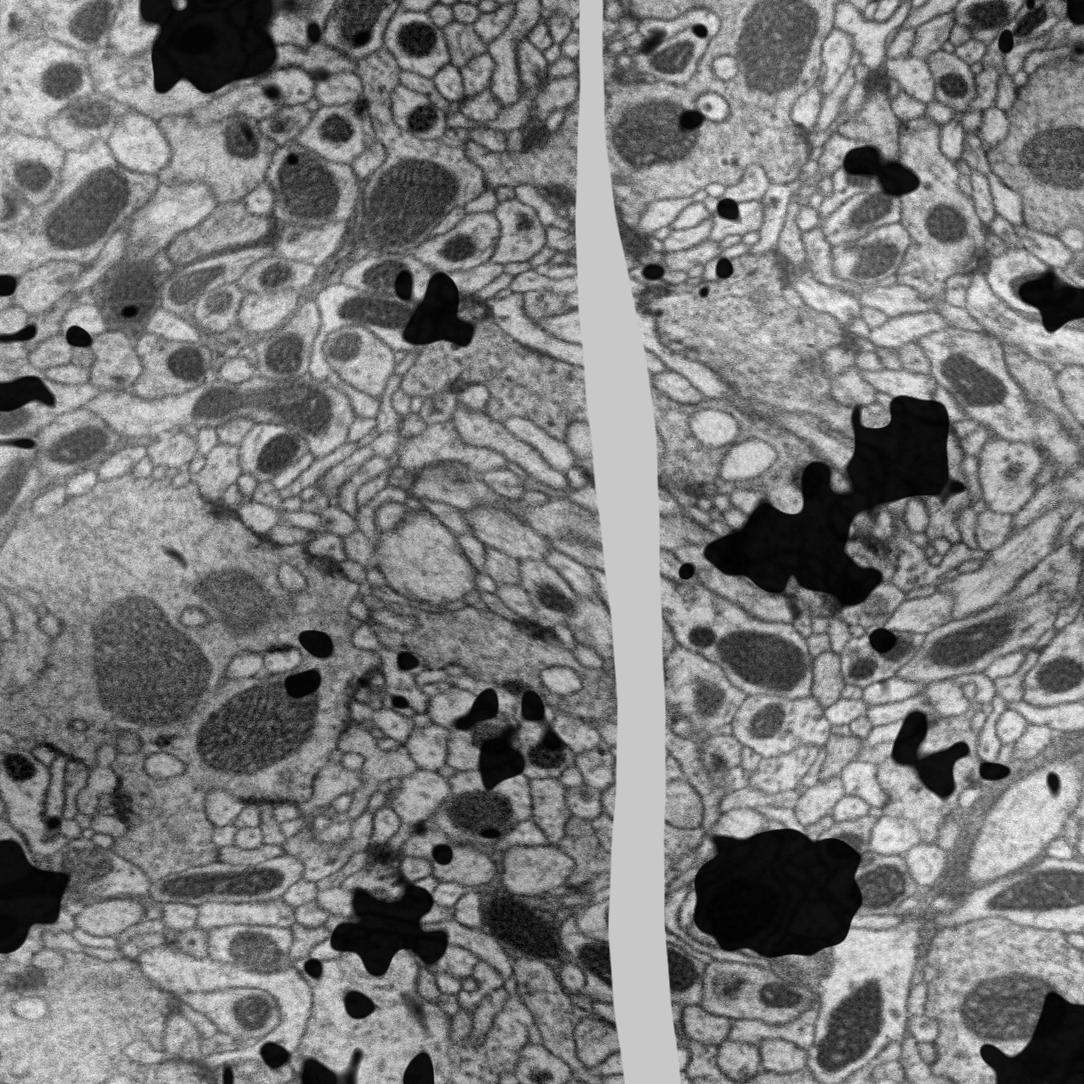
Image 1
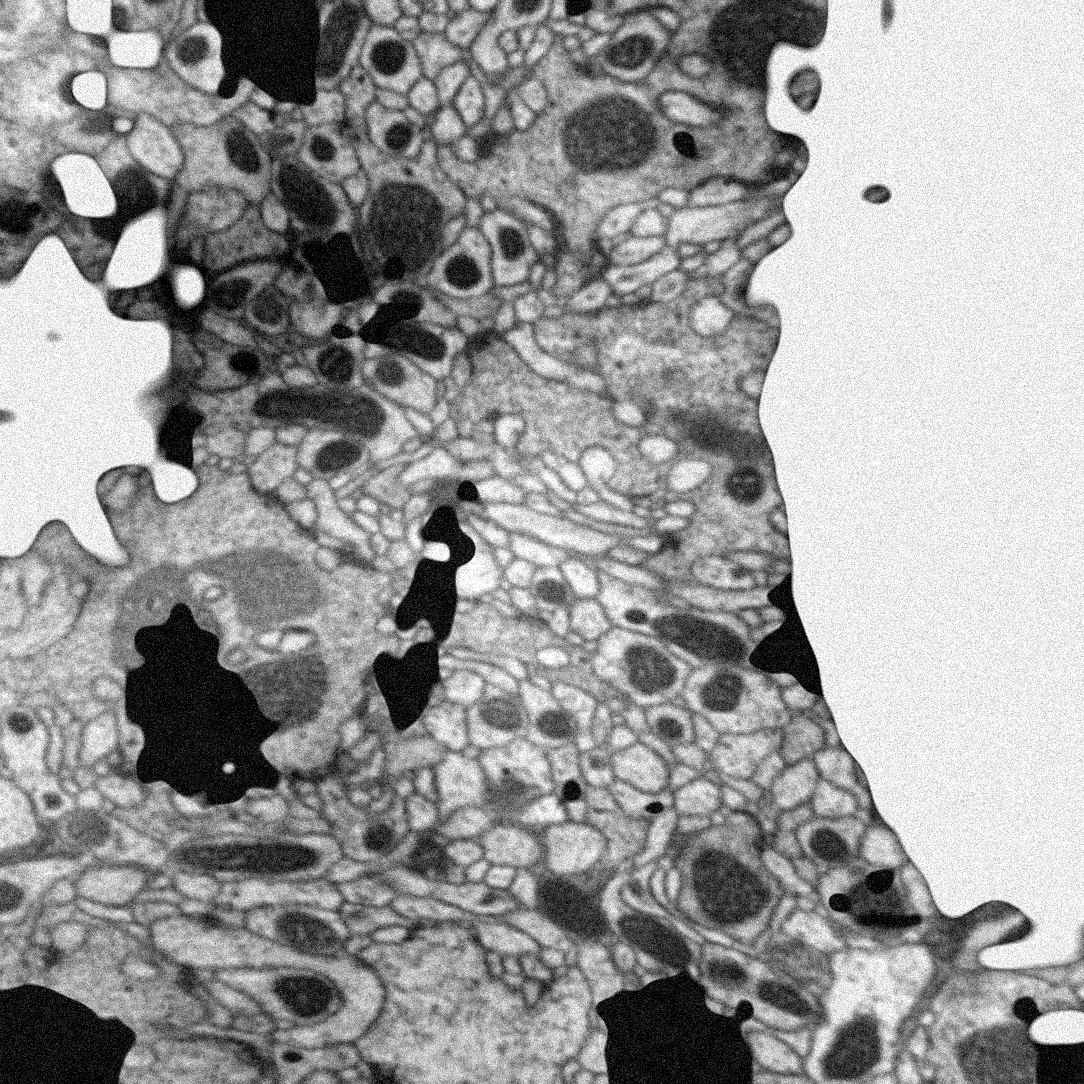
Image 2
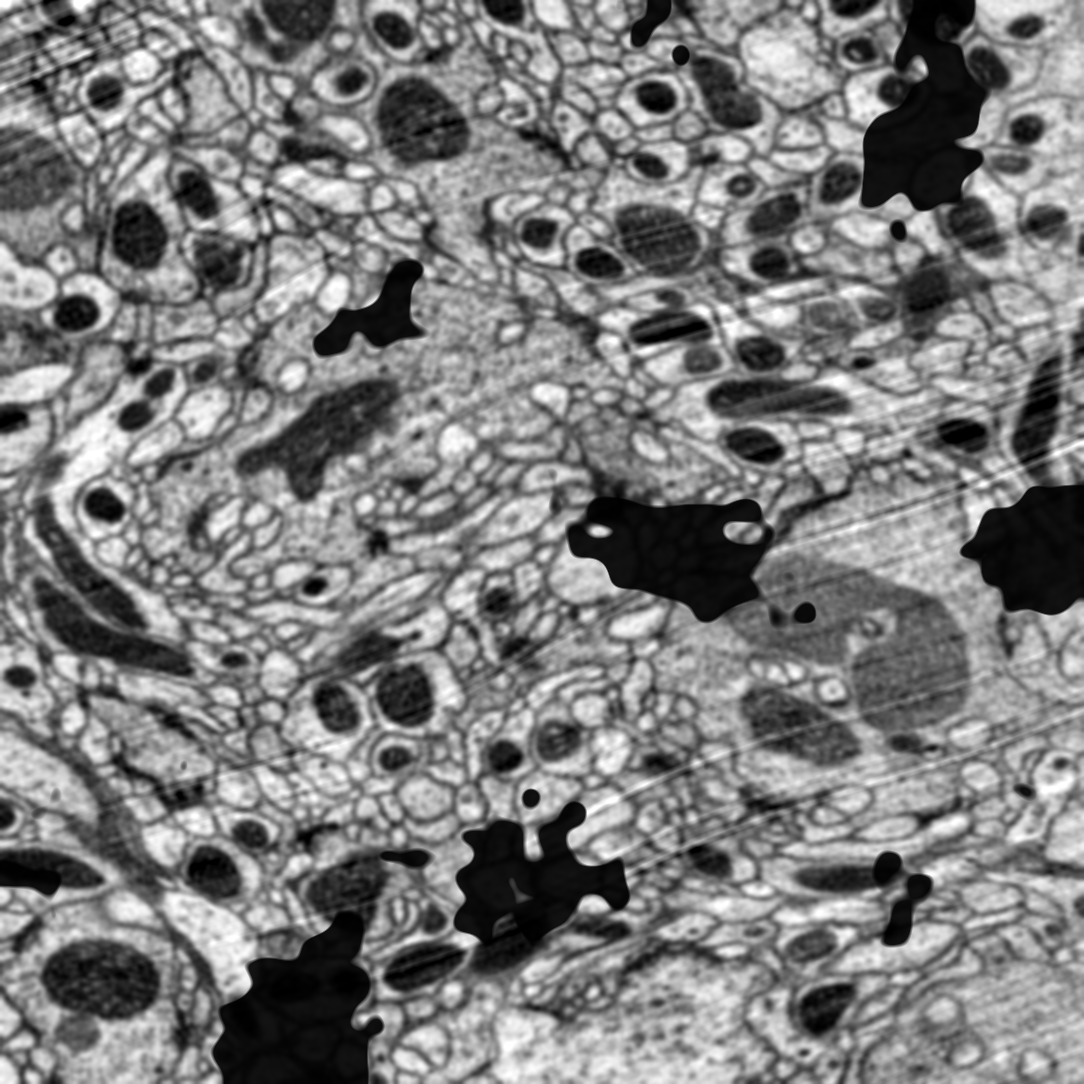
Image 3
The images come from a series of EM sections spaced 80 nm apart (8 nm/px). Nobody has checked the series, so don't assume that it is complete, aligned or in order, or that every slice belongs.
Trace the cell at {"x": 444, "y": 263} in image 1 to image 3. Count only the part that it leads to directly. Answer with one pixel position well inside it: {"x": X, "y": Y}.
{"x": 594, "y": 261}

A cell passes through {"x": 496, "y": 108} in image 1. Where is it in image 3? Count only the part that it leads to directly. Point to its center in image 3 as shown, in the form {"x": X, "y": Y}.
{"x": 592, "y": 153}

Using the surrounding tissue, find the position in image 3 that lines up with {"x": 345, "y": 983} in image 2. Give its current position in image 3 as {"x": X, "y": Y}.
{"x": 782, "y": 997}

